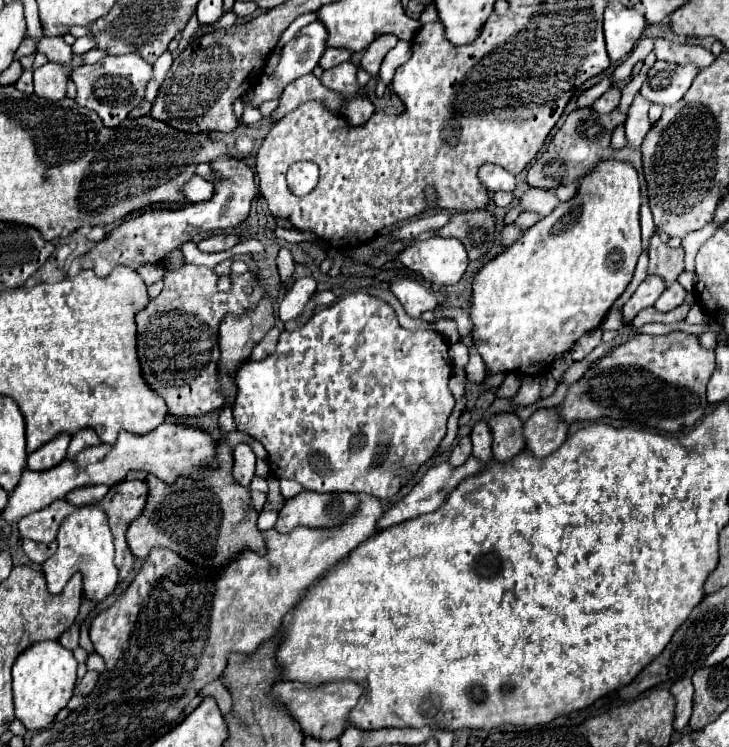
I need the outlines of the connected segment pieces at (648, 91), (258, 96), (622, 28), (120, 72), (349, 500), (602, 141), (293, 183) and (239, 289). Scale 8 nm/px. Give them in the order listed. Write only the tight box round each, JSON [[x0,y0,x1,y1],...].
[[640,61,700,105],[254,21,328,105],[604,5,648,63],[72,55,152,127],[276,491,358,533],[528,107,626,187],[286,163,318,196],[136,265,262,419]]

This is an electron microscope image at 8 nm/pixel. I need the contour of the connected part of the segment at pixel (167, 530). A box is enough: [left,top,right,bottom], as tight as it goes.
[126,431,270,571]

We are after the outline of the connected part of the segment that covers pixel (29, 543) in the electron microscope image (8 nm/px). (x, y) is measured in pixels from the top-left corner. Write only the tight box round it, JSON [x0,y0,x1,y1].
[22,539,56,563]

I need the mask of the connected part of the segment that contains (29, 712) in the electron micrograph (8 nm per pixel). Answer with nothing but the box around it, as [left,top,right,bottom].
[12,641,78,731]

